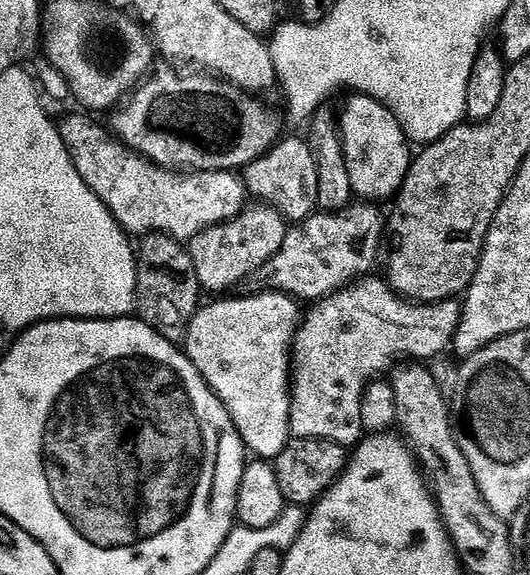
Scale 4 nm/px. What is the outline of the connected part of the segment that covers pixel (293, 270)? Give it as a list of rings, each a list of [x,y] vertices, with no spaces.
[[[352,203],[333,214],[313,213],[289,228],[278,255],[264,266],[262,277],[272,284],[269,286],[273,290],[307,303],[315,303],[361,280],[375,270],[372,268],[380,253],[380,240],[386,237],[386,217],[380,214],[380,208],[376,203]]]

